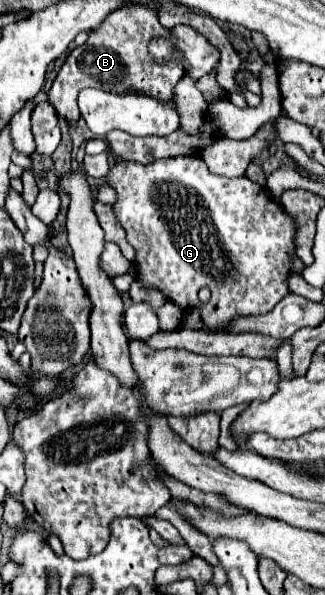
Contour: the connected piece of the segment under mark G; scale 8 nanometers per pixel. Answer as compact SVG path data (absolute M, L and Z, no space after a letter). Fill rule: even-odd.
M183 155L183 157L171 157L171 159L159 159L159 161L153 161L149 165L141 165L141 163L133 163L133 161L119 161L115 163L109 173L105 175L105 181L115 189L117 193L117 199L113 203L113 213L115 213L115 219L117 223L125 229L125 239L127 243L135 249L135 259L133 259L133 265L135 265L135 279L145 287L145 289L155 289L159 293L165 295L167 301L175 303L181 311L187 311L187 309L199 309L201 311L201 321L205 323L205 327L209 329L221 329L221 327L227 327L233 317L241 315L241 317L249 317L249 315L261 315L261 313L267 313L271 311L285 295L289 295L289 277L295 273L293 271L293 253L295 253L295 231L297 231L297 225L295 225L295 219L269 195L267 187L263 185L257 185L253 181L249 181L247 177L237 177L237 179L229 179L229 177L219 177L219 175L213 175L201 157L195 157L195 155ZM201 287L207 287L211 291L211 299L207 303L201 303L197 299L197 293Z

